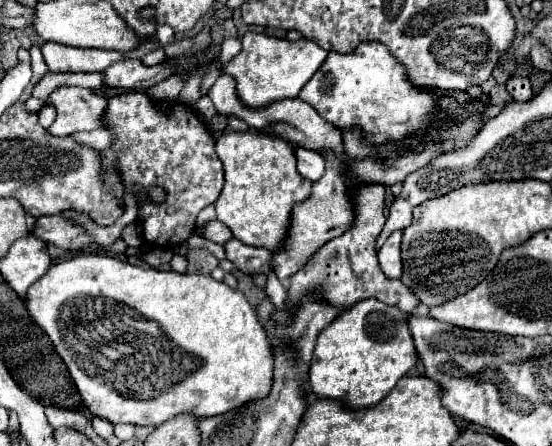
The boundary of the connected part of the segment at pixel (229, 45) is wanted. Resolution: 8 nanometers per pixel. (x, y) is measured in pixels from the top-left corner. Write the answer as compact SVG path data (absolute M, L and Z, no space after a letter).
M230 37L230 39L224 39L224 43L222 43L222 51L220 51L220 55L216 57L218 61L220 61L220 67L226 63L226 61L230 61L234 55L238 55L240 53L240 39L234 39L234 37Z

